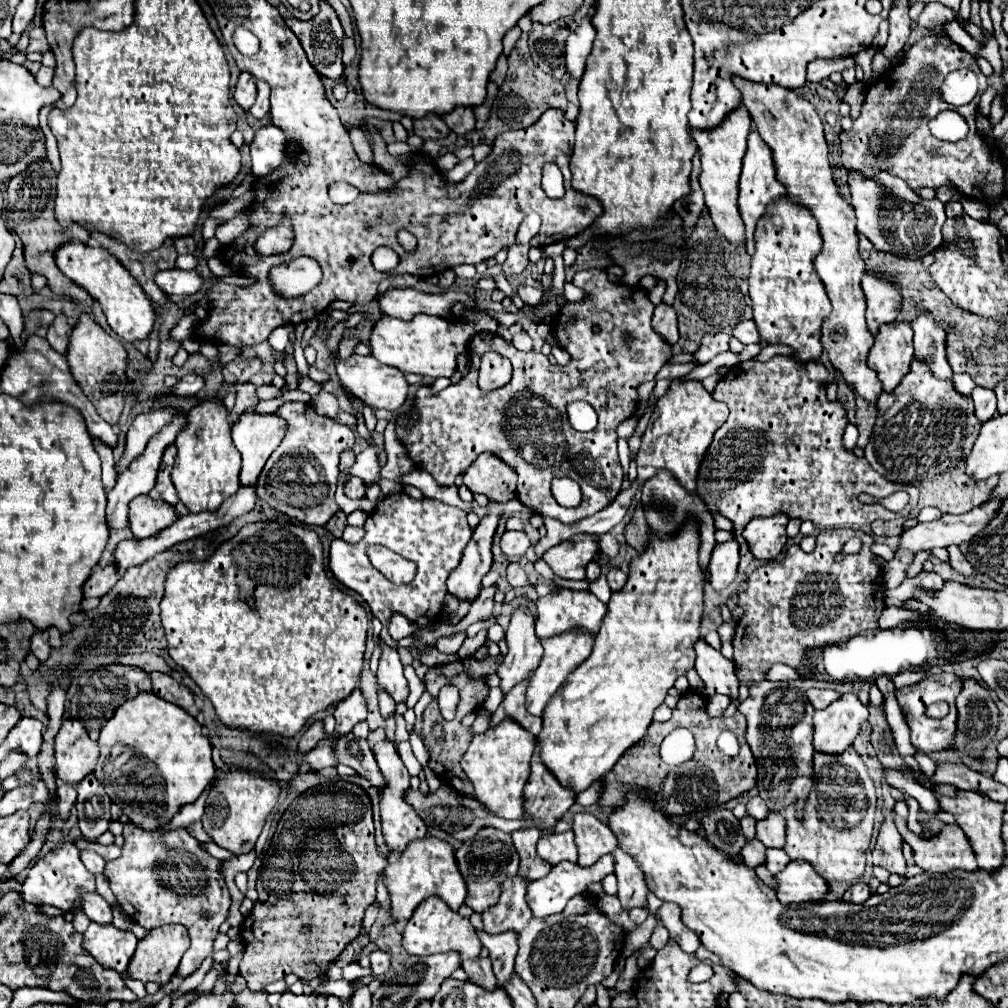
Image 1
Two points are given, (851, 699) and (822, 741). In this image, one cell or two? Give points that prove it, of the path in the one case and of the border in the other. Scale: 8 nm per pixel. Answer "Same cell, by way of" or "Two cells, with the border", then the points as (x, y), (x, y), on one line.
Same cell, by way of (836, 718)

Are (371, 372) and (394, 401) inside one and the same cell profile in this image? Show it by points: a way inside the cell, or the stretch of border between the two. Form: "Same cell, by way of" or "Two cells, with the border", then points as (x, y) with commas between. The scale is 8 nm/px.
Same cell, by way of (380, 388)

